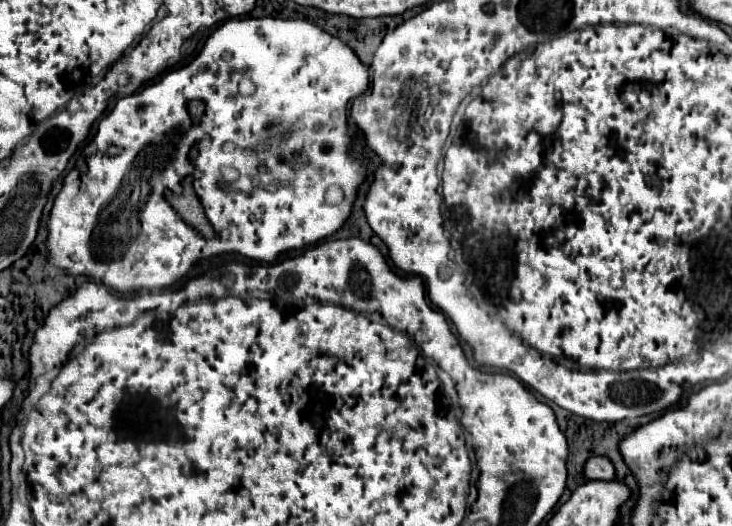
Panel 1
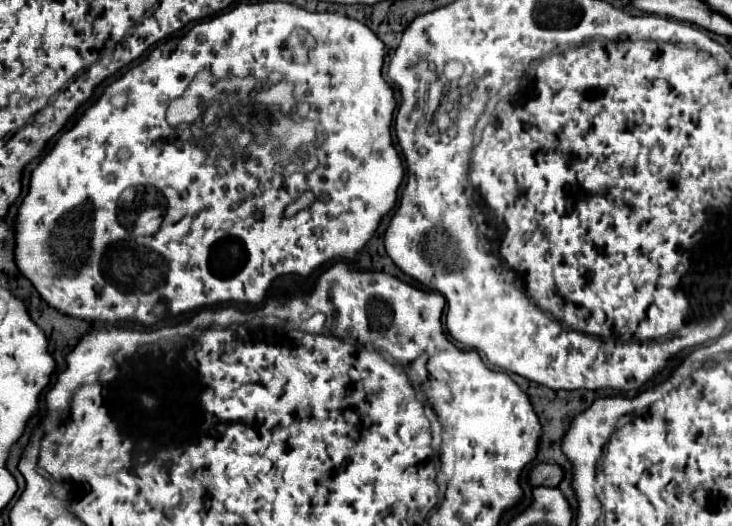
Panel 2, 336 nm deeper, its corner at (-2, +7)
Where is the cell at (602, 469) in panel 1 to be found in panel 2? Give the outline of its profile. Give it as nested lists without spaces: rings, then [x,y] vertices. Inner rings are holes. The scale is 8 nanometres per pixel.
[[[541,463],[541,465],[537,465],[537,467],[531,471],[529,483],[531,483],[533,487],[539,487],[539,485],[545,485],[545,487],[557,487],[557,485],[563,481],[563,475],[565,475],[563,467]]]

